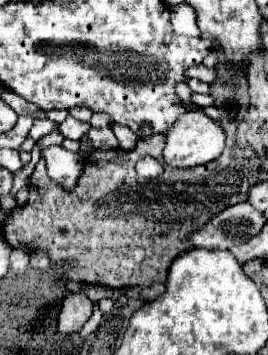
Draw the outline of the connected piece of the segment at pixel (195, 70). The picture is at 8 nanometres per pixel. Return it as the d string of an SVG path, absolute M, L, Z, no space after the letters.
M194 65L194 67L188 67L184 71L184 77L186 79L200 79L204 83L212 83L216 79L216 71L214 69L208 69L204 65Z

